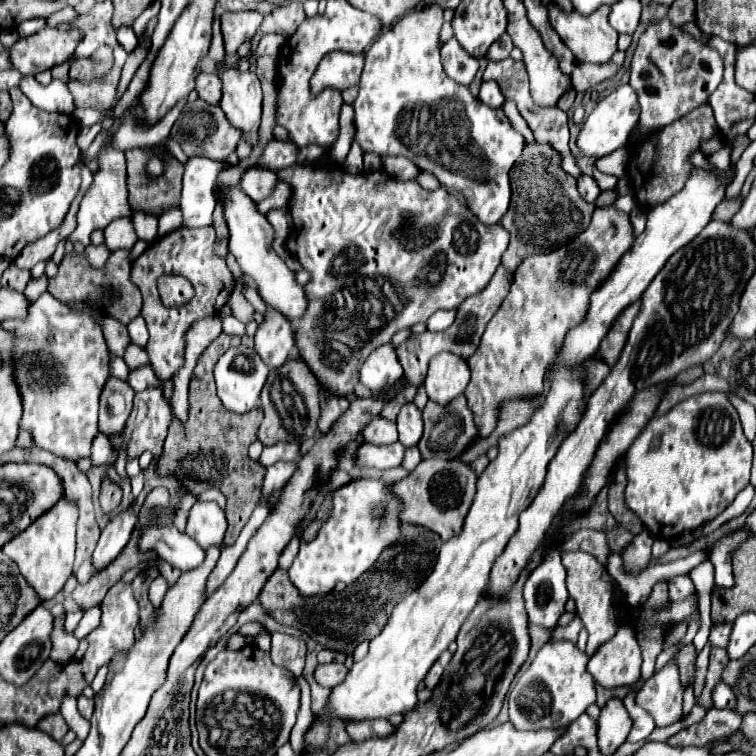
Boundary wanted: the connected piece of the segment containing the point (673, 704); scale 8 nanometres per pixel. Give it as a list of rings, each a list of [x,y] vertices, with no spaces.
[[[667,664],[655,672],[637,692],[635,702],[651,714],[657,728],[675,724],[681,718],[683,690],[679,686],[679,672],[675,664]]]

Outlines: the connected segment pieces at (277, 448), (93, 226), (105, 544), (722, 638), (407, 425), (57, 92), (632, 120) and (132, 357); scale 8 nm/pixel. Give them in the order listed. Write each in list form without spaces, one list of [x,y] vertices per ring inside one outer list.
[[[277,442],[271,446],[265,446],[259,462],[267,468],[279,460],[295,460],[299,456],[299,444],[297,442]]]
[[[103,148],[99,154],[99,162],[101,162],[101,170],[99,174],[95,174],[93,186],[89,188],[89,192],[85,194],[85,198],[81,200],[81,208],[77,214],[77,228],[69,234],[67,242],[75,244],[81,242],[83,246],[91,244],[91,234],[95,230],[105,230],[107,224],[111,224],[117,218],[133,218],[133,208],[129,206],[127,200],[127,174],[125,174],[125,156],[121,150],[111,150],[111,148]]]
[[[131,508],[111,518],[107,528],[101,532],[101,538],[99,538],[97,548],[93,552],[93,558],[91,558],[93,574],[101,572],[103,568],[107,568],[117,558],[117,554],[129,542],[133,528],[135,528],[135,514]]]
[[[713,622],[711,630],[709,630],[709,644],[715,648],[727,648],[729,646],[729,634],[733,630],[733,622]]]
[[[415,402],[403,404],[399,416],[397,416],[397,430],[399,430],[399,442],[409,448],[415,446],[423,434],[423,414],[415,406]]]
[[[25,76],[19,88],[41,110],[61,112],[61,114],[71,114],[75,110],[73,96],[63,80],[51,80],[51,84],[43,86],[35,80],[35,76]]]
[[[627,84],[627,86],[619,86],[615,92],[611,92],[609,96],[605,96],[595,110],[585,118],[585,122],[579,128],[577,134],[577,146],[585,156],[593,156],[593,158],[601,158],[607,156],[611,152],[615,152],[617,148],[627,146],[629,134],[635,128],[635,124],[639,122],[639,102],[637,102],[637,94],[635,90]]]
[[[129,344],[127,348],[125,348],[125,362],[129,364],[129,366],[143,366],[143,364],[147,364],[147,354],[145,354],[145,350],[141,348],[141,346],[137,346],[137,344]]]

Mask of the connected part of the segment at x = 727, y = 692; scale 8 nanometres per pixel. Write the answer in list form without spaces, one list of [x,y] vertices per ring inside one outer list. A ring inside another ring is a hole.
[[[719,682],[715,686],[715,690],[713,690],[713,706],[715,708],[731,708],[731,710],[737,708],[735,694],[733,694],[733,690],[725,682]]]

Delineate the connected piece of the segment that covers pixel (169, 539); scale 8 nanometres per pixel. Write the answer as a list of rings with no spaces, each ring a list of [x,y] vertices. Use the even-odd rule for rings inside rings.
[[[149,526],[139,542],[141,550],[155,550],[157,556],[179,570],[197,568],[205,560],[205,550],[175,526]]]

